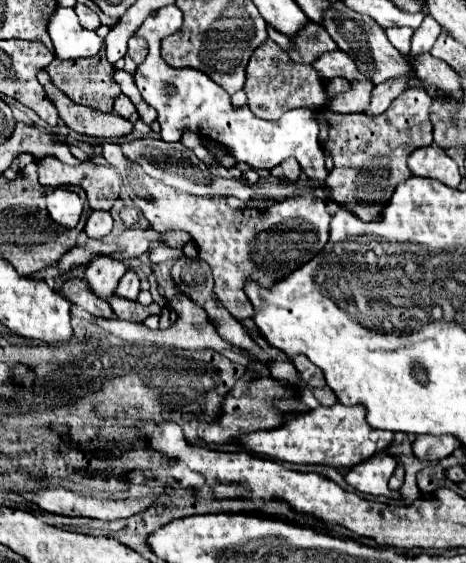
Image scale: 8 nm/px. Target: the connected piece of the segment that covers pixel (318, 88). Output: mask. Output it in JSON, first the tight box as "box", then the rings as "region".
{"box":[244,39,326,121],"region":[[[266,39],[250,57],[246,65],[244,91],[248,97],[250,111],[264,121],[278,121],[286,111],[296,107],[322,107],[326,97],[318,73],[310,65],[292,63],[272,39]]]}

